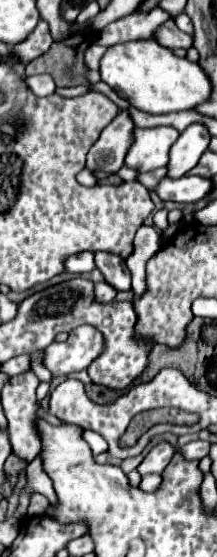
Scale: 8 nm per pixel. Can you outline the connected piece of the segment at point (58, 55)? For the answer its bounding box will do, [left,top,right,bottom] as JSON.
[26,34,92,86]

